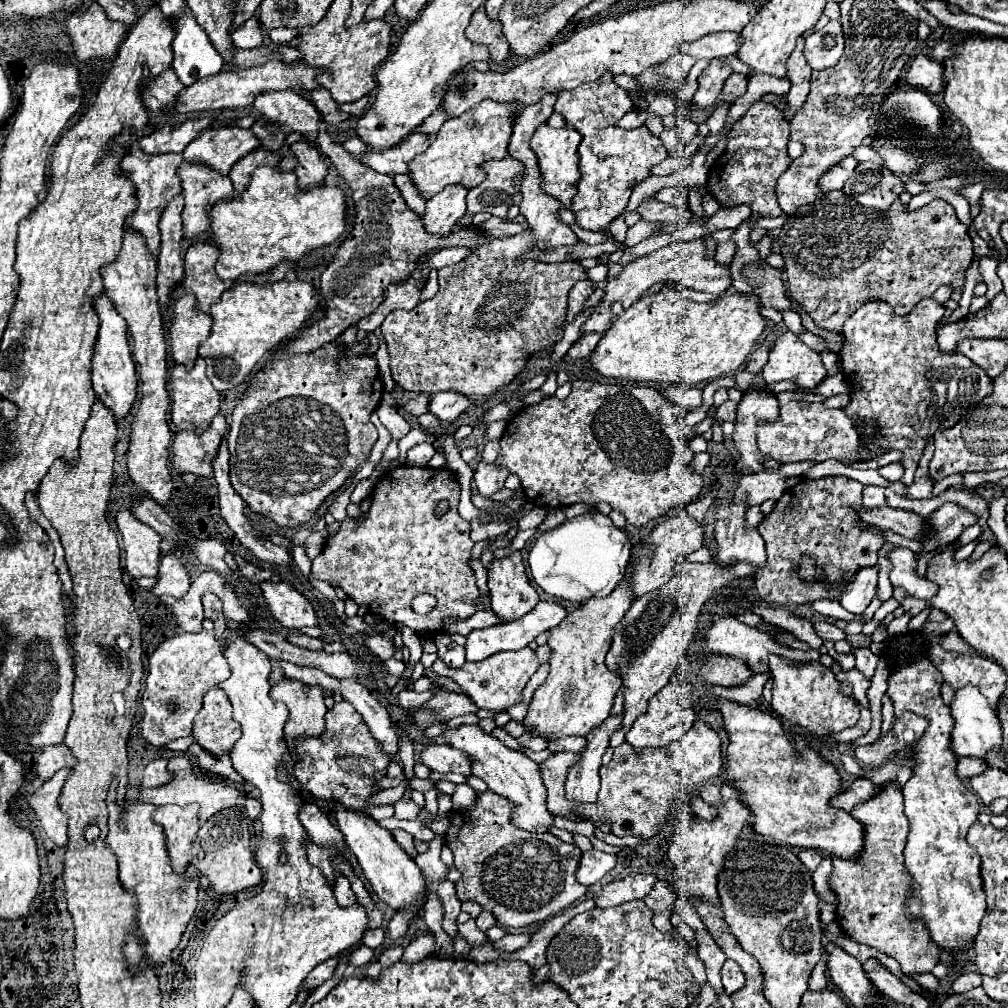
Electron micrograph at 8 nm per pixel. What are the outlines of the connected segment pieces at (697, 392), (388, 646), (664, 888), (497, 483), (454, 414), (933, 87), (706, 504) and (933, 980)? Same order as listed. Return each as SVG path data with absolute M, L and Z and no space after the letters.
M668 386L666 388L666 398L682 408L694 410L702 404L702 390L700 388L690 388L690 386Z
M392 628L384 634L384 638L382 635L368 636L366 634L357 634L356 638L362 638L375 655L382 661L386 661L393 657L395 653L393 638L396 633L396 629Z
M658 880L652 886L652 892L644 898L644 904L654 913L664 910L672 911L676 895L670 890L670 884L664 880Z
M480 460L474 470L474 484L482 496L490 496L500 488L504 488L504 480L508 478L508 474L510 472L506 468L496 468L494 462L488 464Z
M436 392L430 396L428 412L432 412L440 422L454 422L468 408L468 398L458 392Z
M918 54L908 68L906 84L914 86L914 88L924 88L924 92L928 92L928 94L940 92L942 86L944 86L944 82L942 82L942 64L932 62L924 54Z
M710 490L710 492L706 492L698 502L692 502L692 504L686 508L688 516L690 516L690 518L694 518L694 522L696 522L696 524L700 524L700 522L704 520L704 516L706 516L708 508L714 504L714 500L716 500L716 494L714 494L712 490Z
M932 973L916 974L912 977L925 989L937 990L939 987L939 980Z

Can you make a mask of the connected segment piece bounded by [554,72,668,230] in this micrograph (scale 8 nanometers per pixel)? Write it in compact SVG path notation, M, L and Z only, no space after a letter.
M610 72L602 74L596 82L586 82L574 90L562 90L556 98L554 112L582 134L582 142L578 146L580 182L576 184L576 196L570 210L574 212L576 224L584 230L602 230L622 214L632 188L648 178L650 168L668 156L660 138L654 138L648 128L622 130L612 126L614 120L620 120L620 116L632 108L628 92L614 84L614 74Z

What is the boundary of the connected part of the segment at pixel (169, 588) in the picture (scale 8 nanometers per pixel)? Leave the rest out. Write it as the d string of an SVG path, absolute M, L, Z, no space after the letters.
M164 556L160 560L160 572L158 572L158 582L150 590L154 596L172 596L172 598L182 598L190 588L190 576L184 566L184 562L176 556Z

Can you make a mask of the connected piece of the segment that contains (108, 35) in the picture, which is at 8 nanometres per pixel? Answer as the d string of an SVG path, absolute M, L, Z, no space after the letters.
M92 2L84 12L72 12L64 28L72 40L74 56L82 62L92 58L114 60L128 32L122 22L108 20L98 2Z

